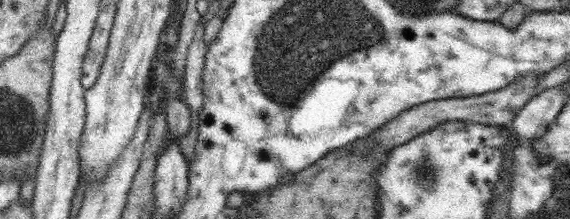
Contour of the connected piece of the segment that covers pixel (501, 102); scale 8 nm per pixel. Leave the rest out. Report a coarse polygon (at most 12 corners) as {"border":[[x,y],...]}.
{"border":[[525,74],[501,90],[437,99],[401,112],[357,154],[393,148],[450,120],[511,125],[542,76]]}

